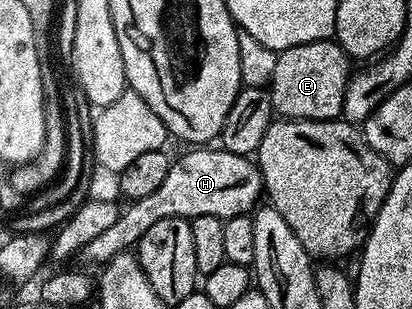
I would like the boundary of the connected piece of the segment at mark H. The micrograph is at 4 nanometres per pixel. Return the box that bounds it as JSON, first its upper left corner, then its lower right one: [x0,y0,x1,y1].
[82,146,261,266]

